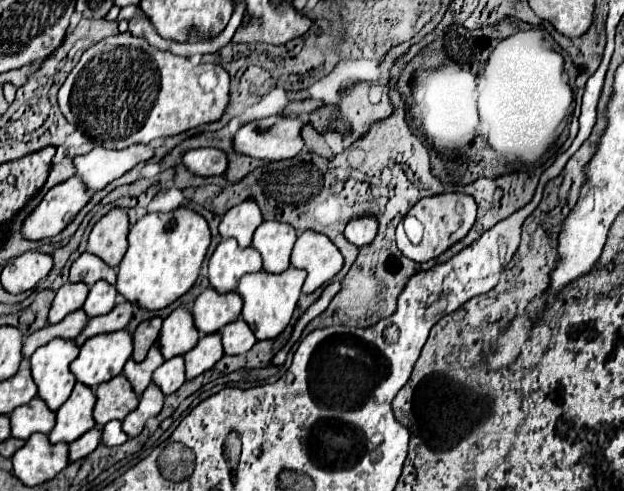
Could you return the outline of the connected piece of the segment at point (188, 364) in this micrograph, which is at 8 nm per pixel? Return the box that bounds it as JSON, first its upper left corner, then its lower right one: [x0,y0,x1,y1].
[185,334,223,380]

